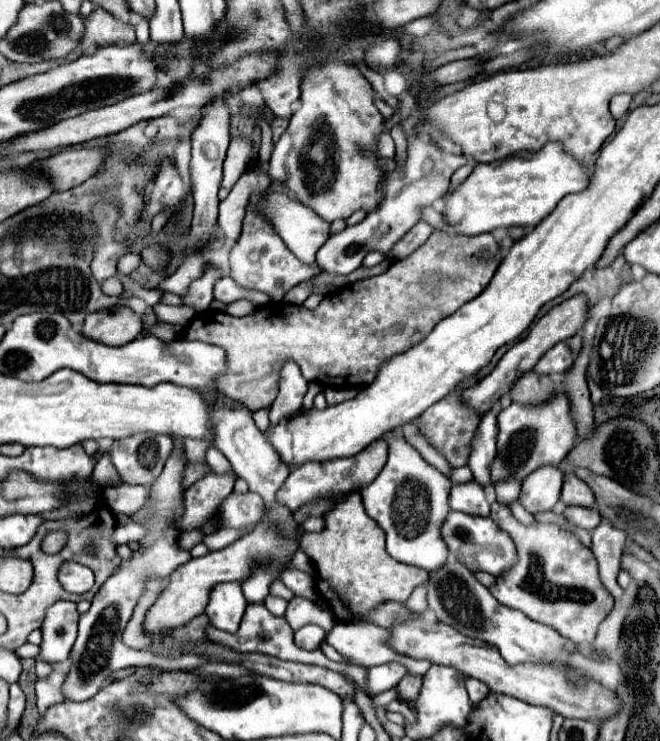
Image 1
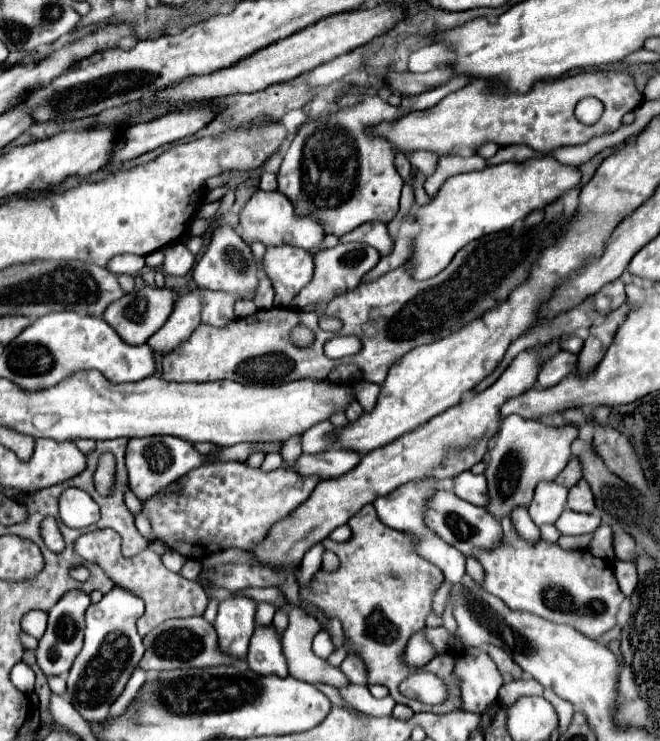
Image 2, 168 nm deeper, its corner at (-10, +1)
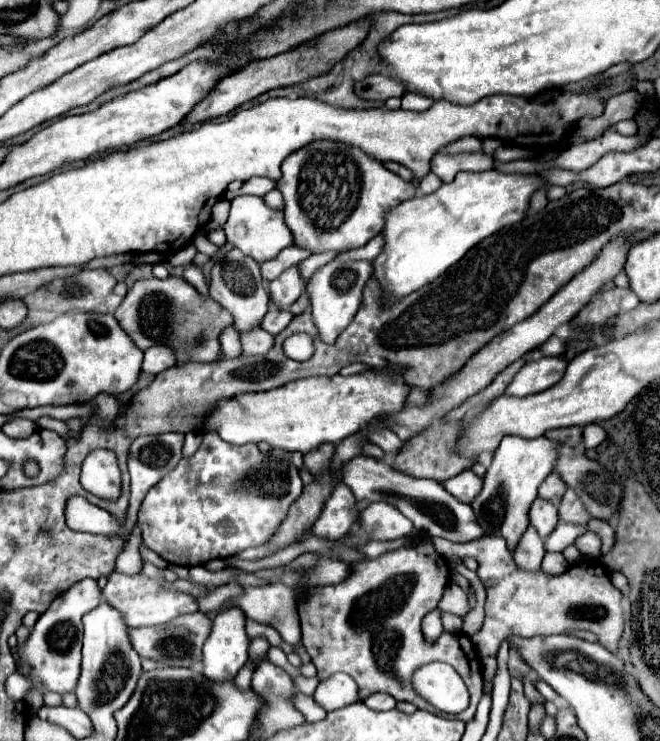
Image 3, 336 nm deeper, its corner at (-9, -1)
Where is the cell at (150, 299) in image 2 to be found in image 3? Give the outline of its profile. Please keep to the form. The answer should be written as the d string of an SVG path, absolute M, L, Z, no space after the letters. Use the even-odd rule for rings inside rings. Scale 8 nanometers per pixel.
M169 276L165 280L137 280L127 292L123 304L117 308L115 318L133 338L137 348L147 350L155 344L175 348L179 366L187 362L215 362L219 358L221 346L217 346L219 338L213 336L219 336L221 330L233 322L221 304L213 302L211 296L201 296L187 280L177 276Z

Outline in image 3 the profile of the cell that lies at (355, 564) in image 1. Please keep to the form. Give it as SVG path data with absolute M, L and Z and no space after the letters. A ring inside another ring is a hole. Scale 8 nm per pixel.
M421 538L375 560L353 564L351 576L341 584L317 588L315 596L301 602L297 610L303 646L317 668L319 680L345 672L357 682L359 700L365 700L375 692L387 692L395 700L413 702L421 710L445 716L445 712L439 712L413 690L411 678L417 668L429 662L447 662L459 672L471 694L467 710L447 716L463 722L473 720L483 696L483 674L475 644L463 632L443 632L437 642L429 644L421 632L421 620L437 608L449 576L451 570L447 560L435 552L429 538Z

